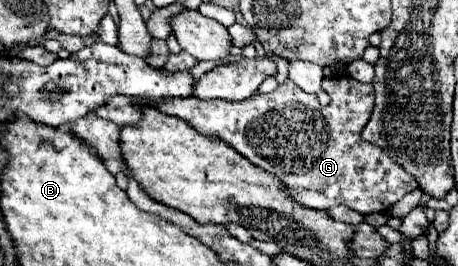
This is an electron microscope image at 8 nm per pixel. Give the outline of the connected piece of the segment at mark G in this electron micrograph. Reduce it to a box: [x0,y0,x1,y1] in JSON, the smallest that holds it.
[158,76,416,214]

